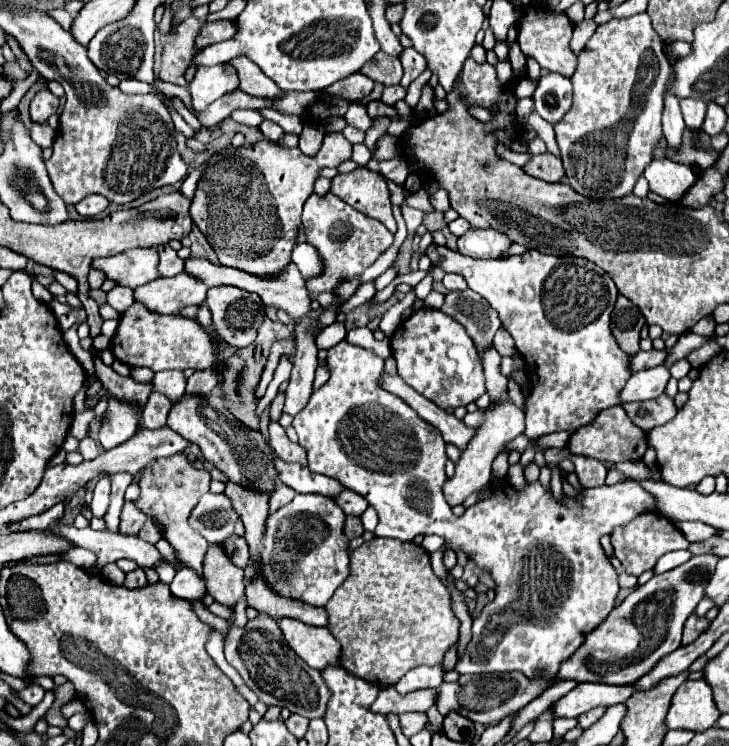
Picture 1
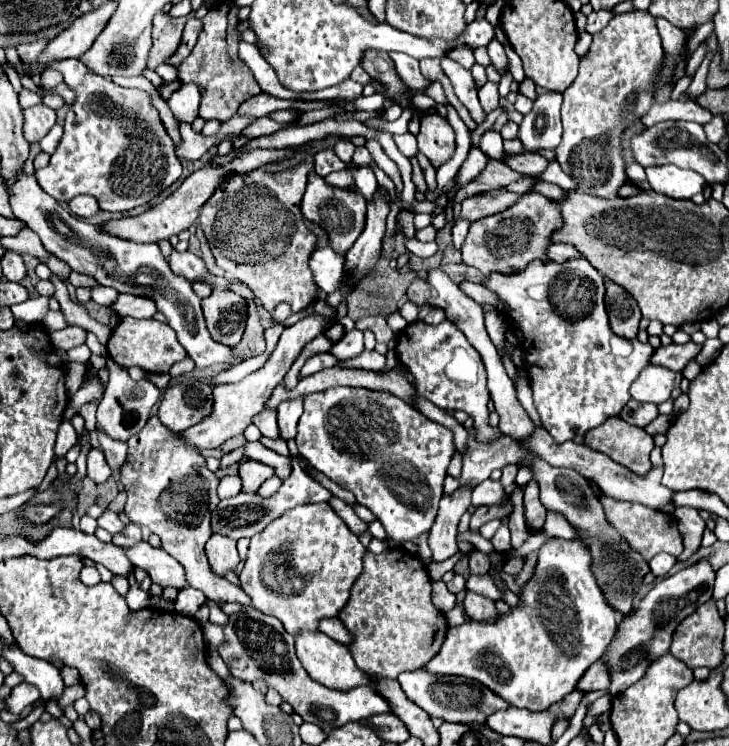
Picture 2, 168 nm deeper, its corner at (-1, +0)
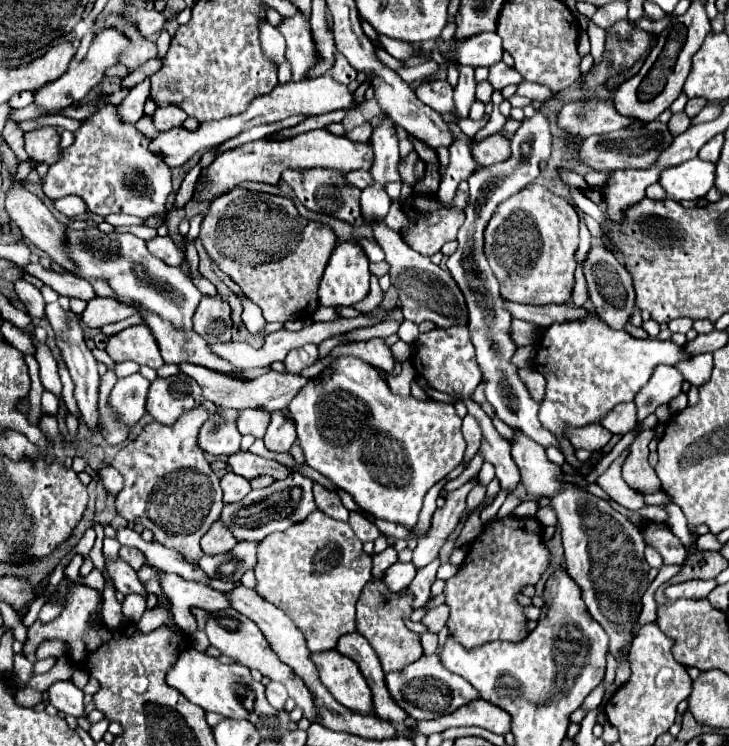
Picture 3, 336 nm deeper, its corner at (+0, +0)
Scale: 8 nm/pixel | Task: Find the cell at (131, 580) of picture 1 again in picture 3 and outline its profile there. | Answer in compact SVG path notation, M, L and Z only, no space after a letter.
M144 565L144 567L138 571L138 575L140 575L140 581L146 585L146 591L148 591L148 593L154 593L154 595L158 597L158 605L164 605L164 607L172 609L170 597L162 591L162 585L160 585L160 577L158 577L158 573L152 571L152 567Z

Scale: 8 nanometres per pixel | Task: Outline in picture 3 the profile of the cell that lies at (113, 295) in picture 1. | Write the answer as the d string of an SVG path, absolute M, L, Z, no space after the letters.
M28 263L28 265L20 265L24 273L30 273L32 277L40 279L44 285L52 287L58 295L66 295L66 297L78 297L78 299L92 299L94 291L92 285L76 275L68 275L68 273L56 273L52 269L44 269L40 263Z

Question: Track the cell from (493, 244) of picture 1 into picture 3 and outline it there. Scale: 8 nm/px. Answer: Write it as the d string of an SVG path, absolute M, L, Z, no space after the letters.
M530 183L516 195L508 197L498 205L492 219L486 227L486 243L484 251L488 255L488 263L498 277L500 291L504 299L512 303L526 303L526 305L566 305L572 297L574 287L574 273L576 273L576 249L578 249L578 215L568 205L564 197L554 195L542 185Z

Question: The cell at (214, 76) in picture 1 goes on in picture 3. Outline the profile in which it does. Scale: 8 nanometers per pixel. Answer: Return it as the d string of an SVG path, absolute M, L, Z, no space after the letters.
M158 107L152 115L152 123L158 131L170 131L174 127L180 127L184 123L188 115L184 115L184 111L180 111L180 107Z

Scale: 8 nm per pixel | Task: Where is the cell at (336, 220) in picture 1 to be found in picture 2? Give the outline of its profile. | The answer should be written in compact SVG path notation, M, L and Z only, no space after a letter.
M311 173L307 191L301 201L301 213L305 219L309 219L311 223L315 223L327 231L329 247L333 247L333 251L337 251L339 255L345 255L349 251L349 247L353 247L353 243L357 241L361 231L365 229L367 201L363 199L363 195L359 191L329 187L323 177L319 177L317 173Z

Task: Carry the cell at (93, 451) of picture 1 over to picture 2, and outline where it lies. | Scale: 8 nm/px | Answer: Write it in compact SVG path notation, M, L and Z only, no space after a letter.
M91 447L87 453L87 477L91 477L95 483L105 483L109 475L111 475L111 469L105 461L103 451Z

